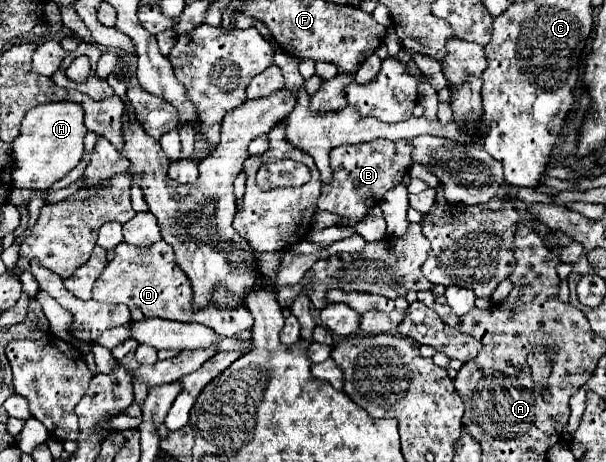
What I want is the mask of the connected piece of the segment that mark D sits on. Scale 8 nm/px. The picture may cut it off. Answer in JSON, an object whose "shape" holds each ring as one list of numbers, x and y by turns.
{"shape":[[158,241,146,249,120,243,114,249,114,259,106,265,106,271,100,275,100,279,94,283,94,299,104,303,124,303,132,319,172,319,182,323,200,323,210,327,214,333,222,337,234,337,236,333,250,329,254,325,254,317,244,305,238,307,216,307,208,303,204,309,196,309,192,305,192,285,190,279,184,275,184,271,178,267,174,259,174,249,166,241]]}

